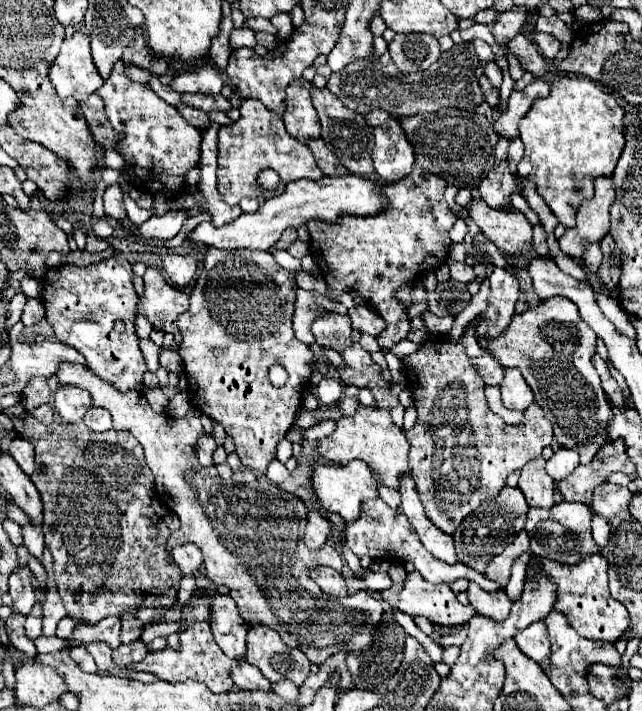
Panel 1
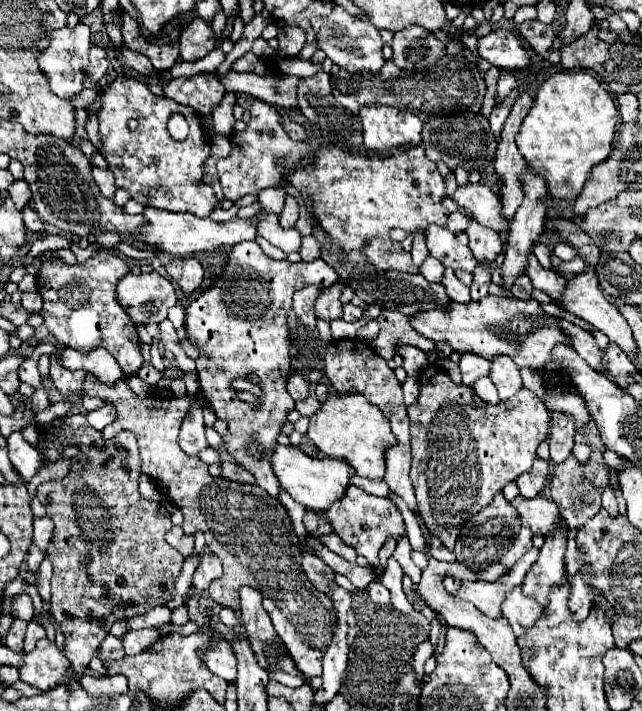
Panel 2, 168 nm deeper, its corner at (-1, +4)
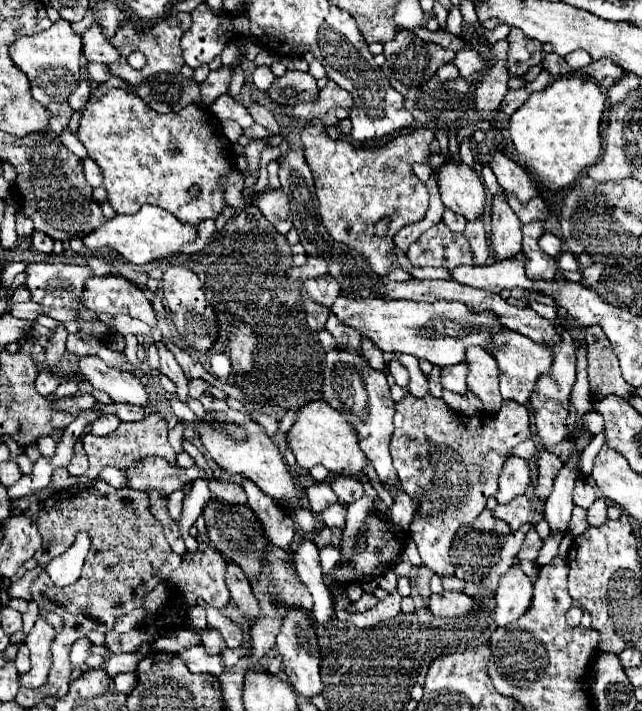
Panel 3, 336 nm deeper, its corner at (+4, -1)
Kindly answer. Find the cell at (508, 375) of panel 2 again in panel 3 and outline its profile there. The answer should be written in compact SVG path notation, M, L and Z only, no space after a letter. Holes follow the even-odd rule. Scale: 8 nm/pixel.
M469 346L465 352L465 364L469 366L467 388L477 398L481 398L489 414L499 412L503 398L497 386L497 378L499 378L497 362L493 362L493 358L489 358L489 354L481 346Z

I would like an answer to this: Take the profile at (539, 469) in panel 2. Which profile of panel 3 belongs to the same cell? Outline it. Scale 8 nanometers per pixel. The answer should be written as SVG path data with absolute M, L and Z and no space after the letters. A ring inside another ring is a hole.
M509 458L499 474L499 492L497 492L497 502L507 504L515 496L525 494L525 490L531 486L531 472L529 466L523 458Z

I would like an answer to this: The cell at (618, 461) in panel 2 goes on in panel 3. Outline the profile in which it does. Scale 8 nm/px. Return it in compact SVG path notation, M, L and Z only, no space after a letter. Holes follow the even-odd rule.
M601 432L594 436L589 446L587 446L587 448L583 451L580 460L580 469L583 475L590 475L595 458L597 457L597 454L604 442L605 437L603 432Z

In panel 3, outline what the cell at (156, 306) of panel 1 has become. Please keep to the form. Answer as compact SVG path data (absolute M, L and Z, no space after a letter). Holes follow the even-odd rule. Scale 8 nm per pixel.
M87 278L81 294L81 306L91 308L99 314L127 314L143 320L149 326L157 326L157 318L149 300L135 284L125 278Z

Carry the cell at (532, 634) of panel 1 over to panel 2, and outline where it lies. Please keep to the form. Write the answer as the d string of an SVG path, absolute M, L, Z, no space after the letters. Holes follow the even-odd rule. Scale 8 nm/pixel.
M514 589L514 593L506 597L506 603L502 603L502 615L508 619L514 635L522 637L542 617L542 607L536 601L522 597L520 589Z

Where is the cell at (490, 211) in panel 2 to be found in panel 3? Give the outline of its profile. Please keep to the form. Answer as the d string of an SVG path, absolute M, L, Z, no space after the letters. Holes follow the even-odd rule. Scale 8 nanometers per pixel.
M443 162L439 172L435 172L441 200L453 212L465 216L467 220L477 218L483 212L485 188L481 178L467 164Z

